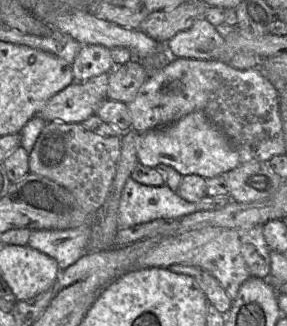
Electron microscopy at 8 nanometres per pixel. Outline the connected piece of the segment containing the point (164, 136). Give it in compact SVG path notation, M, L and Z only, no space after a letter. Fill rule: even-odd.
M198 111L191 112L170 125L139 133L136 149L139 163L148 167L167 165L182 176L196 174L205 179L213 178L241 163L238 151L228 138Z

